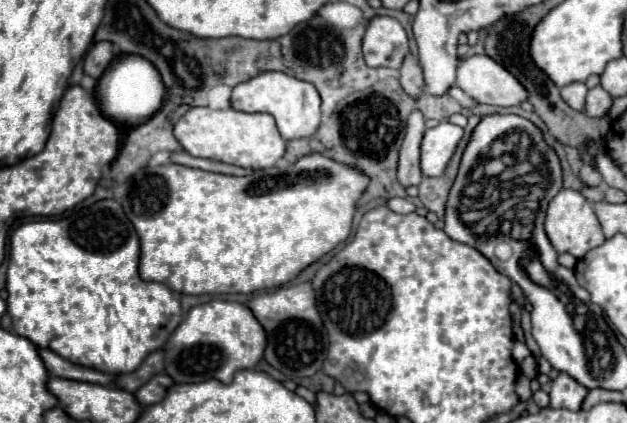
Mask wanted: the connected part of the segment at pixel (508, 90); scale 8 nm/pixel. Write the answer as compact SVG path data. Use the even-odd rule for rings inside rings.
M486 54L470 56L458 64L456 86L480 104L518 106L528 98L524 86Z

